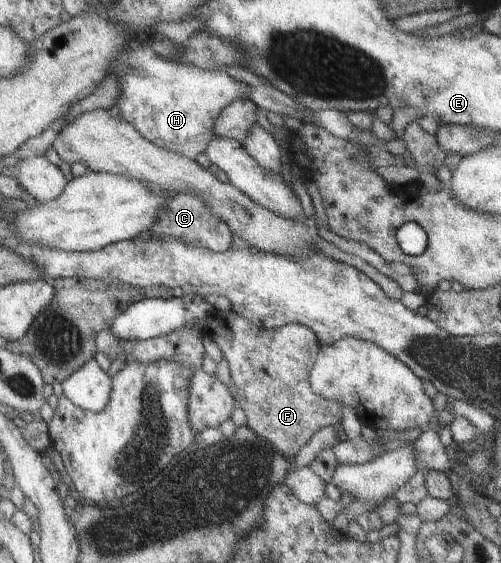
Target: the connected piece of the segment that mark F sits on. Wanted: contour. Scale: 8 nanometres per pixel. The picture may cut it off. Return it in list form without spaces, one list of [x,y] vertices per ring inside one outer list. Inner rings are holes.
[[[232,309],[217,311],[210,314],[206,322],[198,322],[198,326],[182,326],[182,330],[174,330],[172,334],[118,344],[118,348],[140,364],[170,360],[194,373],[202,368],[206,351],[220,352],[228,362],[236,404],[247,418],[245,425],[258,434],[258,438],[266,440],[274,452],[282,452],[284,458],[293,458],[320,428],[340,424],[344,419],[342,404],[322,398],[311,389],[309,374],[320,347],[316,334],[307,326],[292,323],[266,330],[254,326]]]

